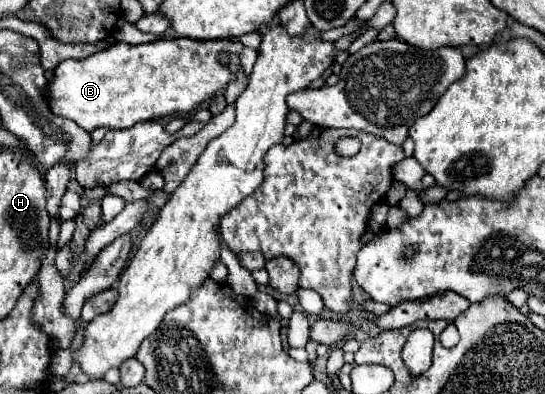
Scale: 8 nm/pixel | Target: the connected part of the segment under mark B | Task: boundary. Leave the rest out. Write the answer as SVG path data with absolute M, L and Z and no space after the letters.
M159 39L159 41L151 41L151 43L141 43L141 45L129 45L129 43L113 43L109 49L103 49L87 59L81 59L81 61L75 61L75 59L67 59L67 61L61 61L59 67L55 67L55 79L49 83L49 103L51 103L51 109L55 115L63 115L63 117L69 117L73 119L81 129L85 131L93 131L97 127L105 127L105 129L129 129L137 123L143 123L143 121L151 121L151 119L161 119L161 117L167 117L167 115L183 115L183 113L193 113L201 103L213 99L217 93L221 93L237 75L239 71L239 63L241 63L241 57L239 57L239 51L243 51L243 43L239 41L193 41L193 39Z

